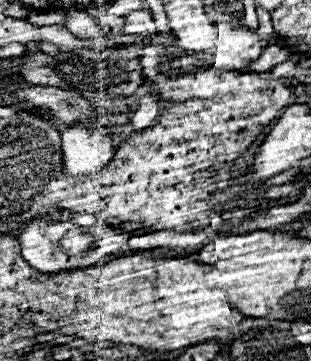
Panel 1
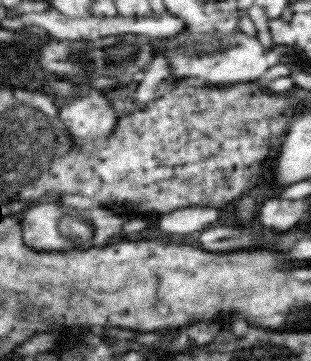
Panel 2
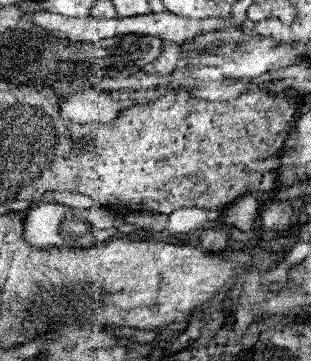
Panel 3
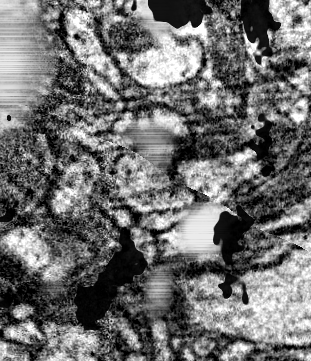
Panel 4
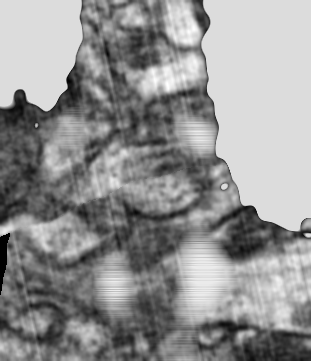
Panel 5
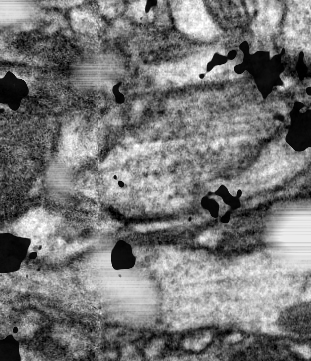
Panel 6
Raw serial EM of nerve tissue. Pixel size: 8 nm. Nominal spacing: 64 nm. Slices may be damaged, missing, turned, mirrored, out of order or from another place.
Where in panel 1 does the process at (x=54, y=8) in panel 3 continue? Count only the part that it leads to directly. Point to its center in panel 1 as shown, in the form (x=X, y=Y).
(x=80, y=22)

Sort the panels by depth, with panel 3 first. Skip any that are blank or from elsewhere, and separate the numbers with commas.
3, 2, 1, 6, 5, 4

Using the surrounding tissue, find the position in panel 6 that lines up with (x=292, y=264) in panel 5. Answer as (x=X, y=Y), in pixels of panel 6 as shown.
(x=278, y=269)

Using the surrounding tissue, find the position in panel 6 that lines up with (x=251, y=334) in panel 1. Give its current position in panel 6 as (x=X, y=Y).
(x=253, y=349)

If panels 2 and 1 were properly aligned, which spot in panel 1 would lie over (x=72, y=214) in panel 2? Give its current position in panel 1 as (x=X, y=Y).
(x=74, y=229)

